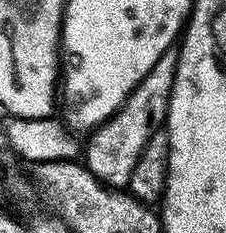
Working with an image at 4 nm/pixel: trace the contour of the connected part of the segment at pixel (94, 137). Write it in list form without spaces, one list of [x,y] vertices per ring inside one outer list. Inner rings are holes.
[[[171,48],[162,53],[160,60],[138,82],[137,88],[124,100],[124,104],[108,121],[99,126],[84,142],[84,164],[106,186],[126,188],[130,184],[132,168],[141,156],[147,140],[163,125],[166,119],[166,103],[170,100],[170,85],[174,82],[174,69],[178,63],[178,51]]]

